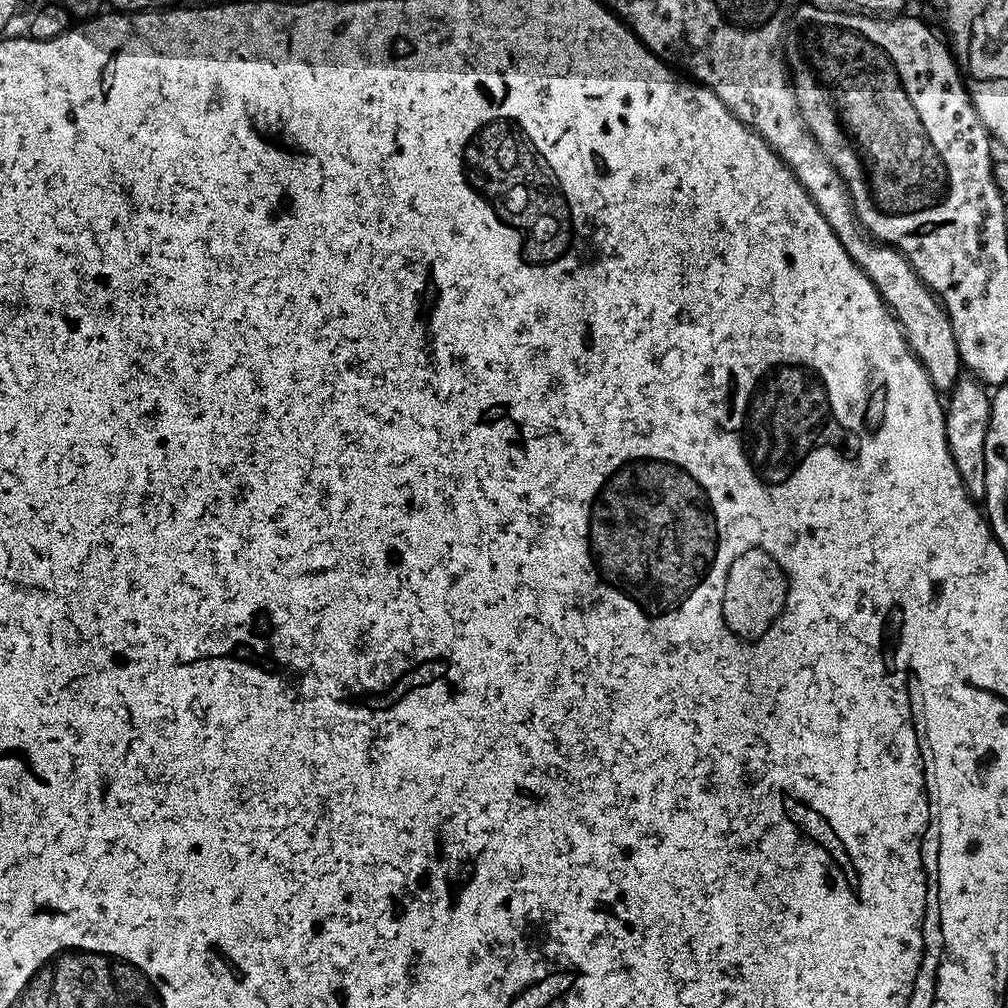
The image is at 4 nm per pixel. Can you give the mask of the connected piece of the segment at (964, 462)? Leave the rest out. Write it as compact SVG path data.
M961 378L946 396L944 409L944 425L946 426L946 442L950 450L950 458L954 458L954 466L958 466L958 474L966 486L973 501L983 501L986 494L986 426L990 422L990 402L993 397L989 389L975 378Z

